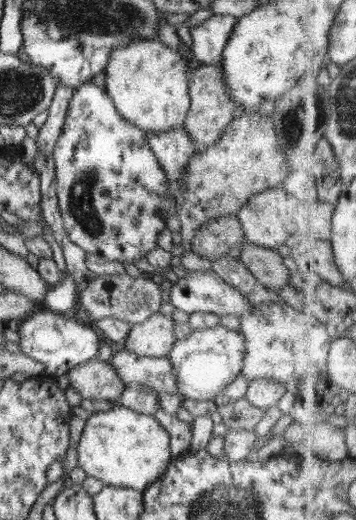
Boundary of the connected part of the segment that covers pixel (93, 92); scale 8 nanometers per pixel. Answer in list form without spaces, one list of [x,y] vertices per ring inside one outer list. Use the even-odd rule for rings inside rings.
[[[90,81],[77,87],[73,91],[73,96],[71,97],[70,105],[68,106],[63,123],[63,131],[61,132],[52,153],[55,161],[56,193],[59,210],[61,211],[66,233],[72,243],[75,243],[78,247],[84,249],[86,253],[92,253],[96,257],[121,262],[134,262],[137,259],[146,256],[149,251],[158,248],[157,239],[161,232],[166,229],[166,222],[162,213],[174,212],[177,201],[170,191],[165,171],[156,160],[156,157],[154,157],[154,153],[152,153],[147,133],[142,131],[138,126],[131,124],[130,121],[126,121],[118,113],[112,98],[106,93],[105,89],[96,86]]]

